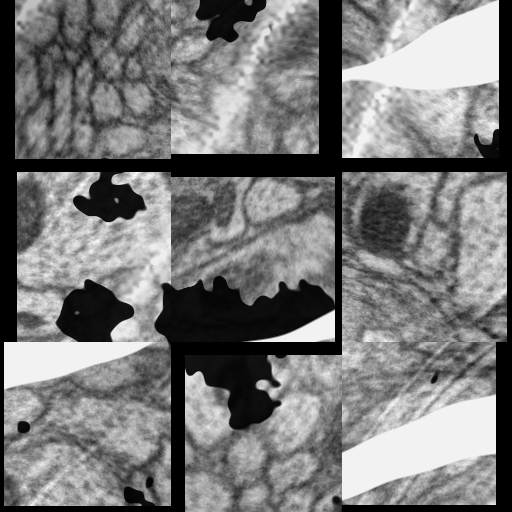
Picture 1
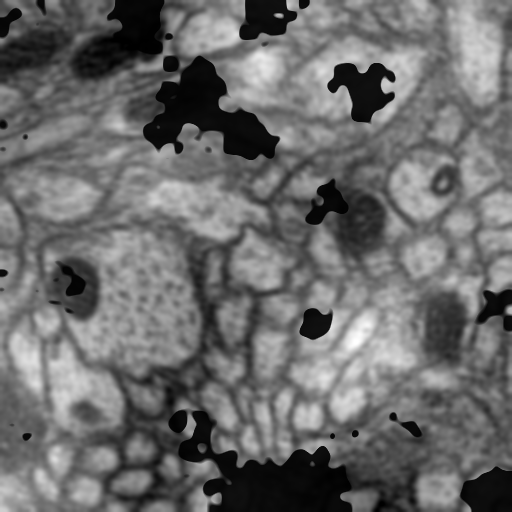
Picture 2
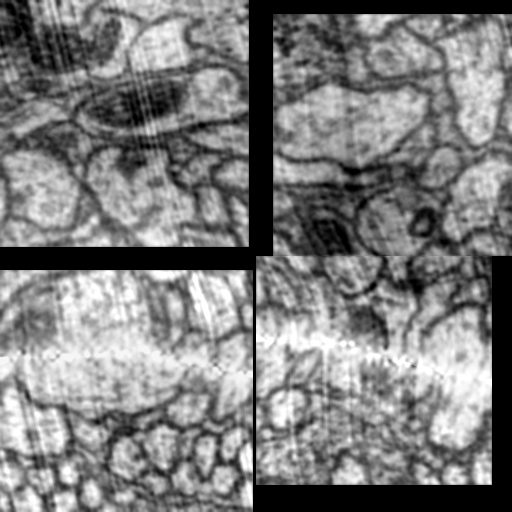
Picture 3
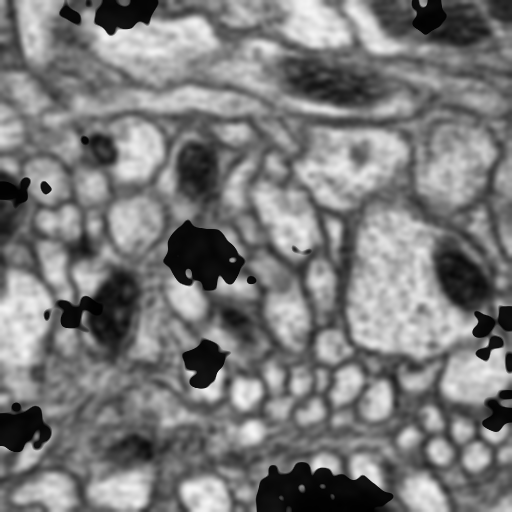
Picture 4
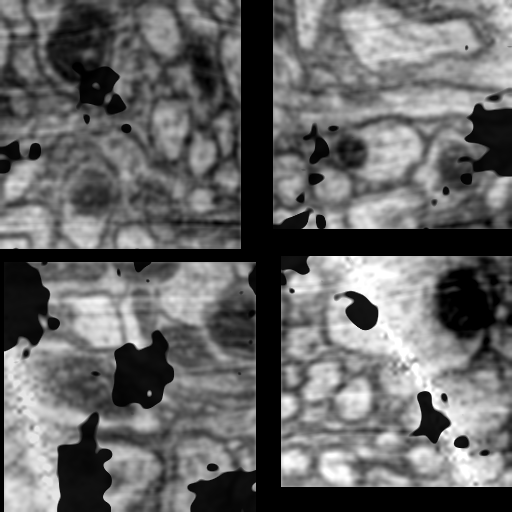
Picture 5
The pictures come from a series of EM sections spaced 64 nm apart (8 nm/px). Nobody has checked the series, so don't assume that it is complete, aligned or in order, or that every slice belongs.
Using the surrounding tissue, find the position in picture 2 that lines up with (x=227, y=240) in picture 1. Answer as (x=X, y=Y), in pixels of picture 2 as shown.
(x=152, y=73)

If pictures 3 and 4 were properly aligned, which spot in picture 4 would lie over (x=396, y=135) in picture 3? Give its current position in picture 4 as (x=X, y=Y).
(x=124, y=61)

